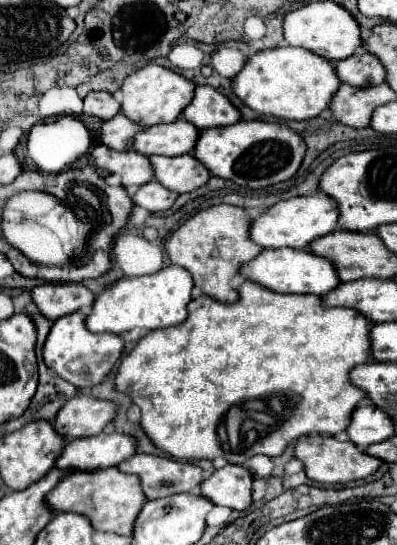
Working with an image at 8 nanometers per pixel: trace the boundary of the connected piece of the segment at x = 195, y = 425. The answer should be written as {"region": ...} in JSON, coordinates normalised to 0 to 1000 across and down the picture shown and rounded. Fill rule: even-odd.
{"region":[[[612,519],[602,527],[602,549],[592,556],[547,556],[526,545],[501,545],[486,549],[471,563],[476,578],[466,593],[446,600],[426,600],[416,607],[380,607],[350,629],[340,640],[310,655],[295,688],[290,688],[290,714],[310,717],[335,743],[355,750],[355,769],[350,780],[365,791],[365,798],[390,813],[395,824],[406,824],[416,835],[451,842],[451,846],[481,846],[481,842],[547,842],[562,839],[572,850],[587,853],[612,853],[627,839],[637,835],[673,835],[673,839],[698,839],[713,831],[723,813],[753,806],[758,798],[778,794],[809,794],[809,798],[849,798],[874,787],[879,765],[899,739],[919,728],[909,714],[879,703],[879,681],[899,666],[929,662],[929,589],[869,563],[844,563],[844,567],[814,567],[809,549],[798,541],[678,541],[673,534],[657,534],[657,527],[637,527],[637,519]]]}

